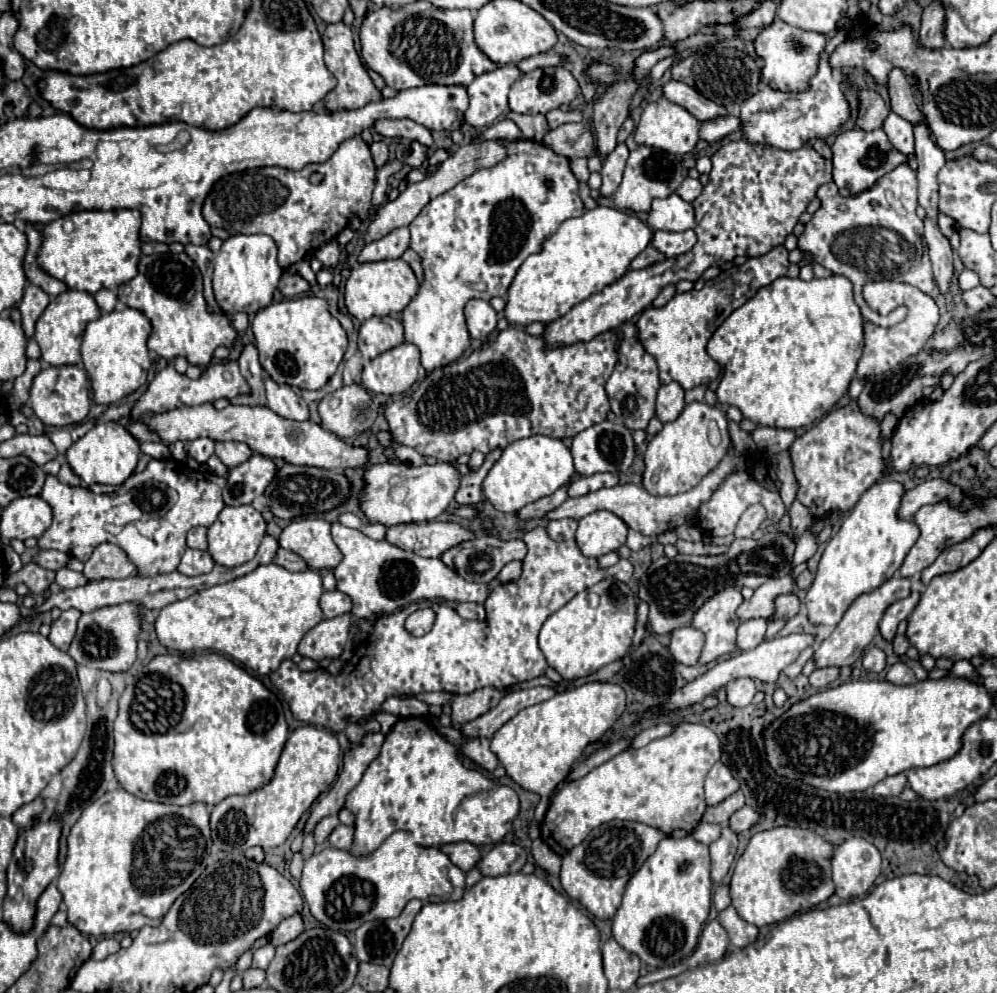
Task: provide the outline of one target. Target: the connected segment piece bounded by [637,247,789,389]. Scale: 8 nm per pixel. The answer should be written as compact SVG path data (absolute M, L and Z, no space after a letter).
M775 247L765 257L747 259L745 265L723 271L715 279L707 281L701 291L693 289L689 293L675 295L665 307L649 307L637 319L639 339L647 353L651 353L659 365L661 383L677 381L683 389L693 389L697 385L709 385L719 379L719 365L709 357L707 343L713 331L743 303L753 299L753 295L765 285L773 283L787 273L787 249Z

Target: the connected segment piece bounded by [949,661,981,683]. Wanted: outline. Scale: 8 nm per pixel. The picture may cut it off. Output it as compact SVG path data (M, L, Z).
M955 661L951 671L949 671L949 675L953 675L953 677L967 677L967 679L973 679L973 681L981 683L979 675L975 675L975 667L969 661Z

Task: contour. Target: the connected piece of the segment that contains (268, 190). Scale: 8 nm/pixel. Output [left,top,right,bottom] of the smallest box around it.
[203,135,377,269]

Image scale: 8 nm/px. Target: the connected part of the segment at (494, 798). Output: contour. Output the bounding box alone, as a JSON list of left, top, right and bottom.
[345,717,519,855]

